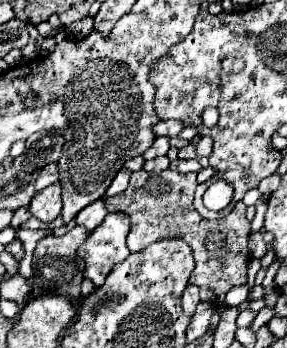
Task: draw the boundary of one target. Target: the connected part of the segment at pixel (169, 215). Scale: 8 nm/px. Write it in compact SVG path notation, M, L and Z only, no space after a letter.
M138 170L132 174L124 194L102 200L108 212L124 212L130 216L130 232L126 240L130 252L144 250L148 244L156 242L158 236L182 236L192 246L196 260L190 282L200 288L200 300L210 302L212 306L220 306L224 304L224 296L232 286L246 284L246 268L250 262L250 252L246 246L250 234L246 204L240 200L234 210L222 220L206 220L192 206L194 190L194 172L180 174L164 170L160 174L150 174L146 170Z

